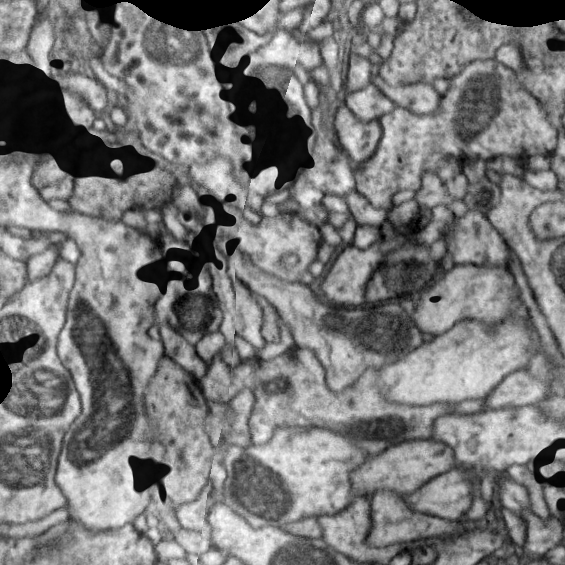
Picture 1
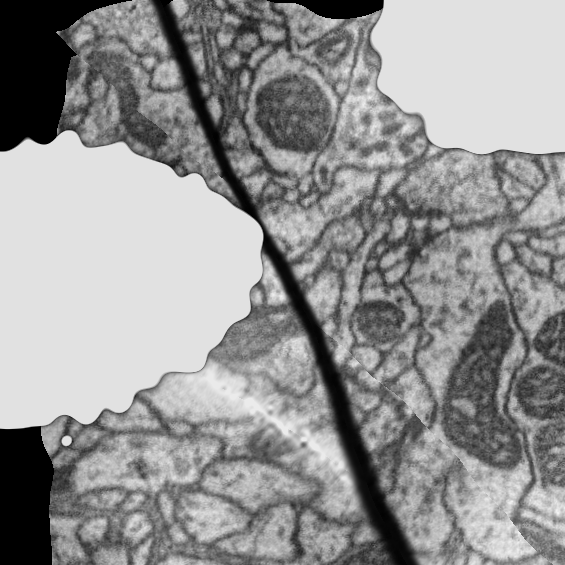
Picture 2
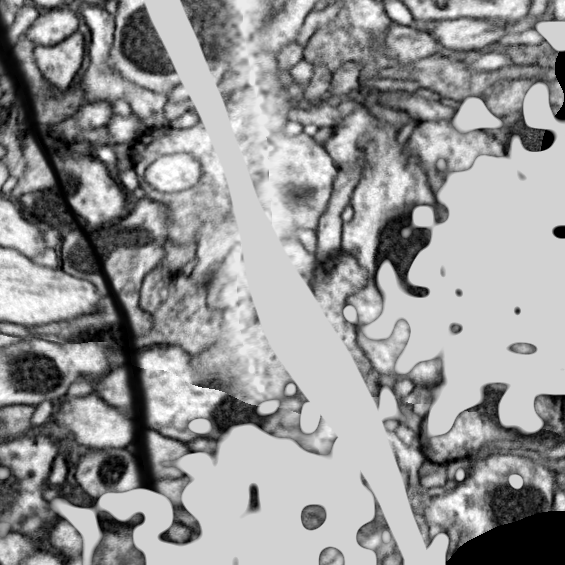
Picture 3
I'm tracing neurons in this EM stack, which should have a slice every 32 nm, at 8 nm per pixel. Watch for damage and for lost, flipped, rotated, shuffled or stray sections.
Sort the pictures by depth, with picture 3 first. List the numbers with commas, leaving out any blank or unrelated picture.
3, 2, 1

